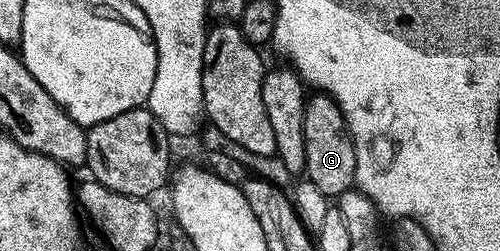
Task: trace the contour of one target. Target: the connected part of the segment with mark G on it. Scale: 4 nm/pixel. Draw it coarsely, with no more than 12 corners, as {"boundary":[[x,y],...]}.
{"boundary":[[332,98],[306,99],[304,175],[328,198],[355,184],[355,146]]}

